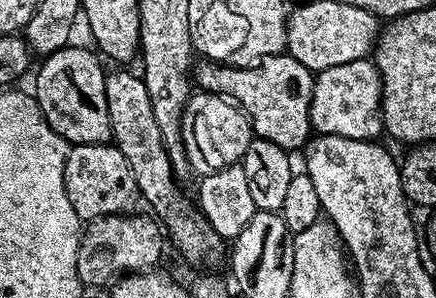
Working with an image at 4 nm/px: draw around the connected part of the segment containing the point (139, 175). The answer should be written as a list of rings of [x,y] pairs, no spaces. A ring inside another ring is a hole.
[[[128,69],[110,71],[106,77],[106,96],[108,97],[108,121],[112,125],[112,142],[124,153],[128,165],[132,168],[132,177],[136,177],[138,194],[151,207],[149,210],[160,220],[165,234],[174,242],[182,255],[190,259],[207,259],[210,263],[223,262],[224,241],[208,225],[193,202],[182,196],[178,188],[176,172],[172,169],[168,149],[164,149],[164,137],[160,137],[160,125],[156,125],[156,116],[152,114],[152,100],[148,97],[146,82],[141,74]]]

